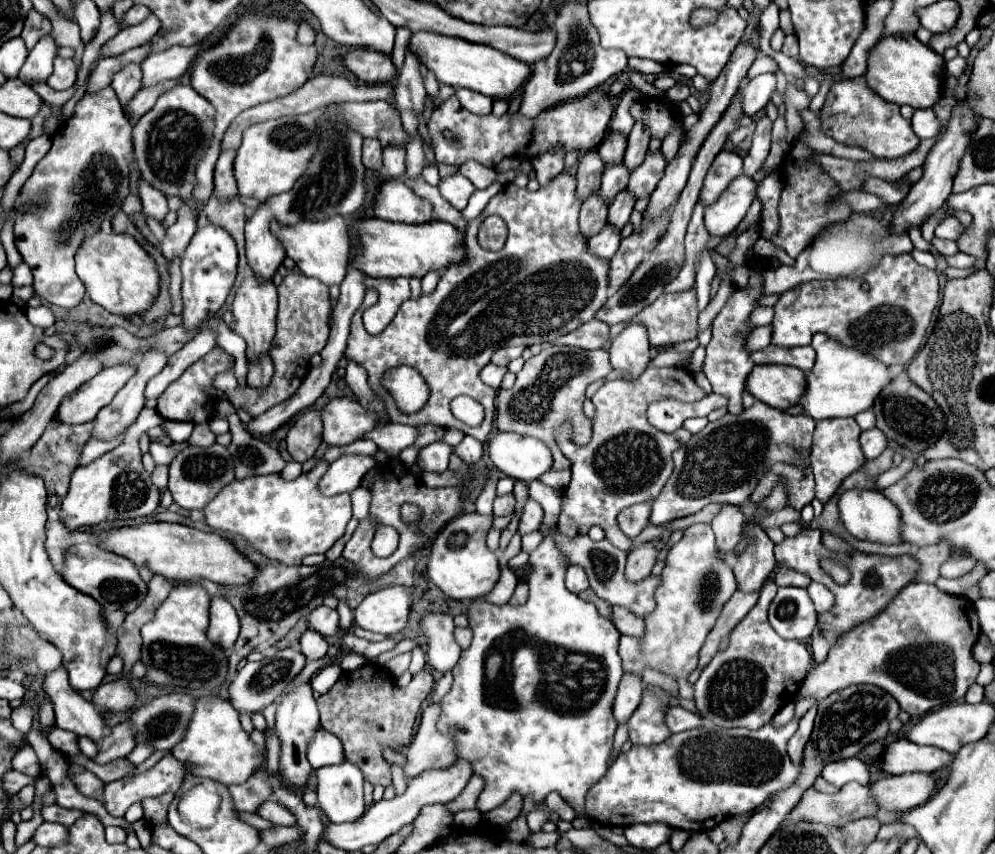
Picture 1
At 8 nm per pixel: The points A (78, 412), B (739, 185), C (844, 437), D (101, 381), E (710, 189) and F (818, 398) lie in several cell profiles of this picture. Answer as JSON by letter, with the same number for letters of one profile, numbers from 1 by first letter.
{"A":1,"B":2,"C":3,"D":1,"E":4,"F":5}

